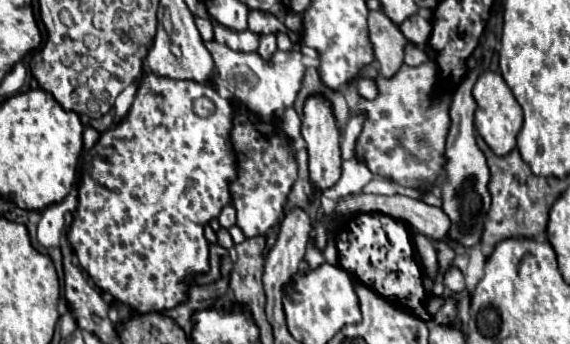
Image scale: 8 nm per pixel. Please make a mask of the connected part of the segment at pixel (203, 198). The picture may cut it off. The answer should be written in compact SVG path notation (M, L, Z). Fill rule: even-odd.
M149 74L141 80L125 120L101 132L101 144L97 140L97 144L85 152L81 182L77 184L77 218L67 238L79 258L79 266L115 300L139 312L169 310L185 300L187 278L209 270L209 248L203 226L211 218L217 218L221 208L231 202L227 184L235 178L237 170L229 140L231 116L231 102L221 98L215 88ZM201 96L207 96L215 104L213 114L207 118L199 118L193 110L193 102Z

